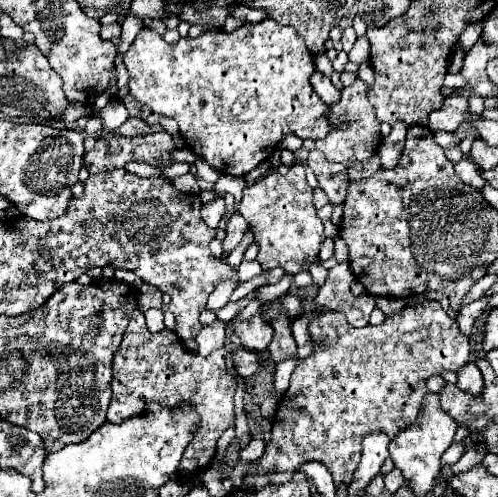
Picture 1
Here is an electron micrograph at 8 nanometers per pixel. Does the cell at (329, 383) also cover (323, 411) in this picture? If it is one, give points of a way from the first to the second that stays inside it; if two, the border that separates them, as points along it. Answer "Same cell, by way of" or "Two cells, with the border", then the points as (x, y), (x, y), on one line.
Same cell, by way of (338, 392)

